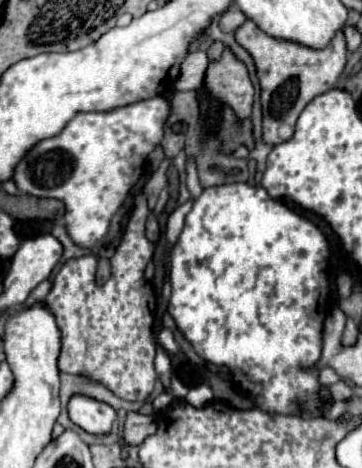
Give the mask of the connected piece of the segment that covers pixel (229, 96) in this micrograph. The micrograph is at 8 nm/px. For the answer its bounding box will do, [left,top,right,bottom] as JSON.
[206,49,254,119]

